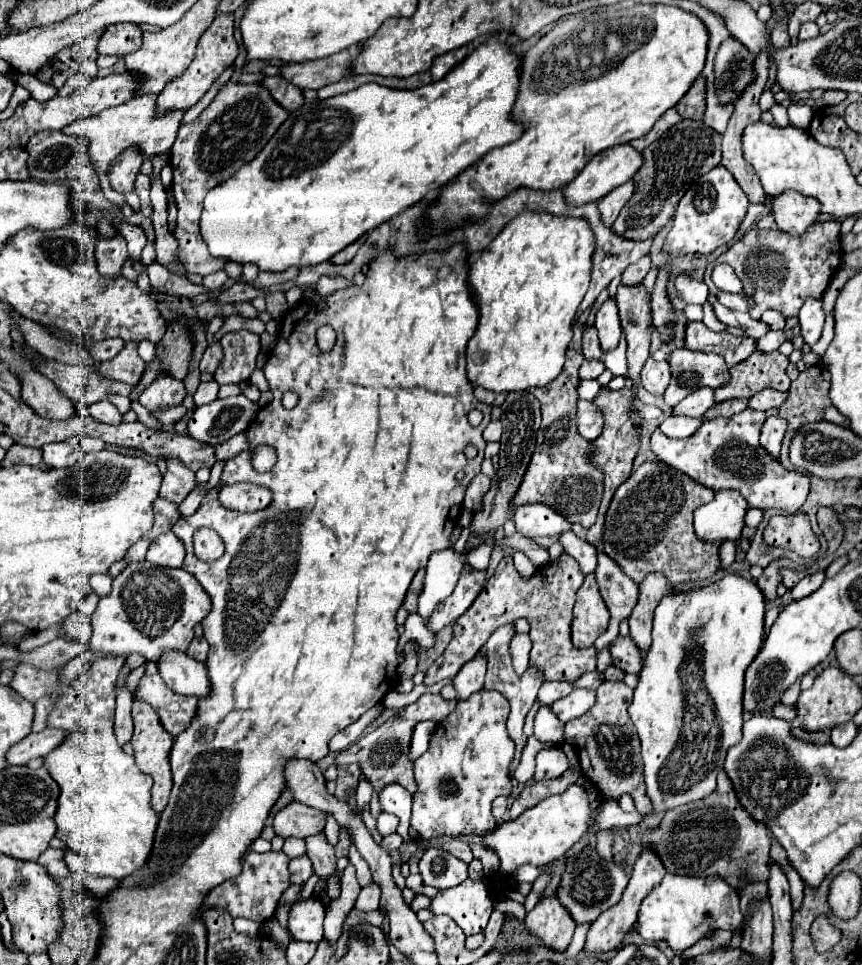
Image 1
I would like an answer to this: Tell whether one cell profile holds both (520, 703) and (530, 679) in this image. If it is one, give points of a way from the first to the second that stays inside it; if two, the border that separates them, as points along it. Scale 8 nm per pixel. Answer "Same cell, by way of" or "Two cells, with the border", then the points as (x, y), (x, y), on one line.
Same cell, by way of (517, 702)

